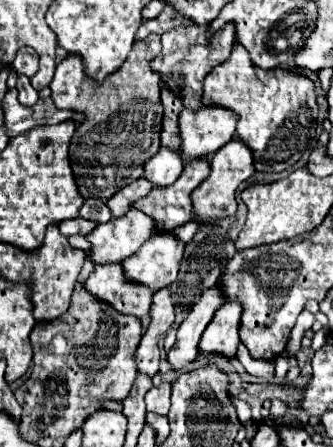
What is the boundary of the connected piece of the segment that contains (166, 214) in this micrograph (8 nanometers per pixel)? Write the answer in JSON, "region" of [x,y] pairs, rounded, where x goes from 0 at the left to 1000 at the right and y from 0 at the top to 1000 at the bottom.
{"region":[[[583,353],[553,371],[541,398],[511,416],[468,416],[456,430],[402,452],[414,470],[474,497],[474,515],[523,515],[541,501],[577,492],[571,434],[631,389],[631,362],[619,353]]]}

